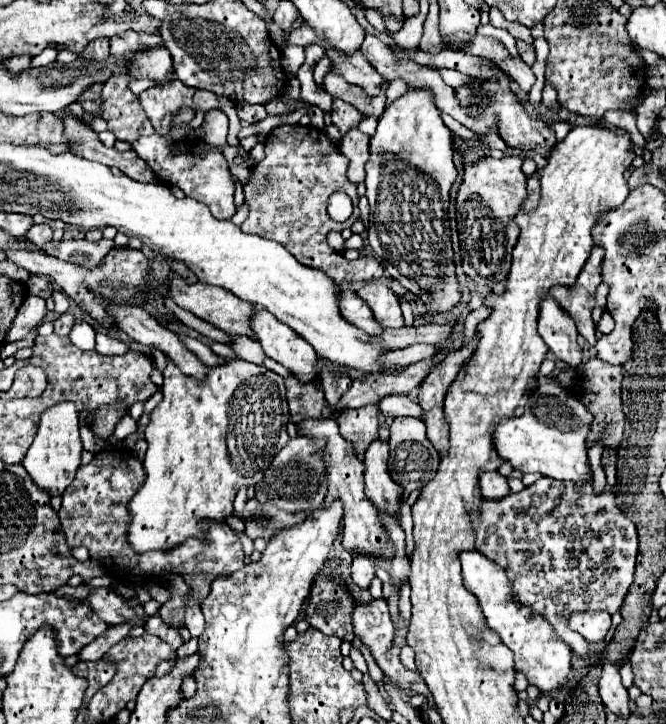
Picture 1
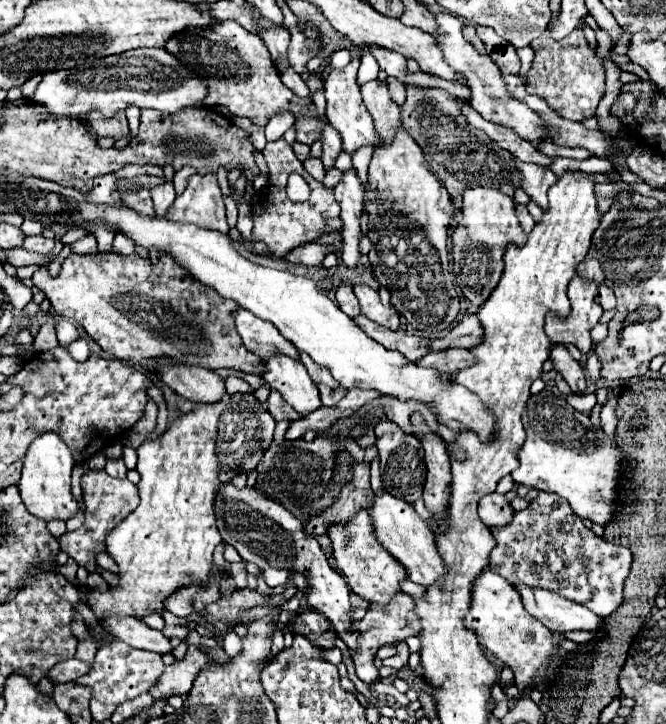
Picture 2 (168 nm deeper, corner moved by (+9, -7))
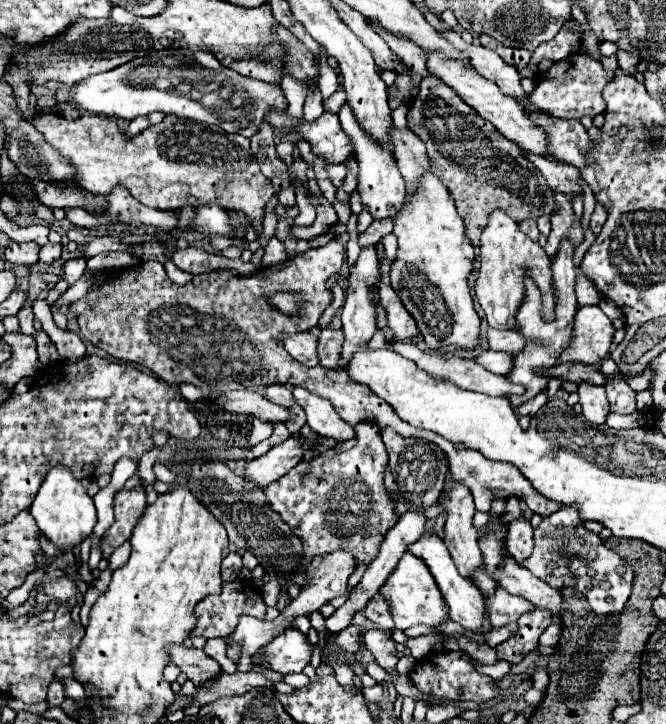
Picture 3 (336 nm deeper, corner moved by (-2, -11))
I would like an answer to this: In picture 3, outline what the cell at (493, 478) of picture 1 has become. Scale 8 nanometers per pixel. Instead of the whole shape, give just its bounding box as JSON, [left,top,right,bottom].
[506,516,532,562]

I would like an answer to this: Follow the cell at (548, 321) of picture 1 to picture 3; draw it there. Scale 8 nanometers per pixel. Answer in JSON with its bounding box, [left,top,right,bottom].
[578,382,610,424]

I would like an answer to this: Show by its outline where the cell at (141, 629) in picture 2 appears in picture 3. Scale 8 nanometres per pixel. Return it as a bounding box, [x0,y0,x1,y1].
[168,644,222,684]

